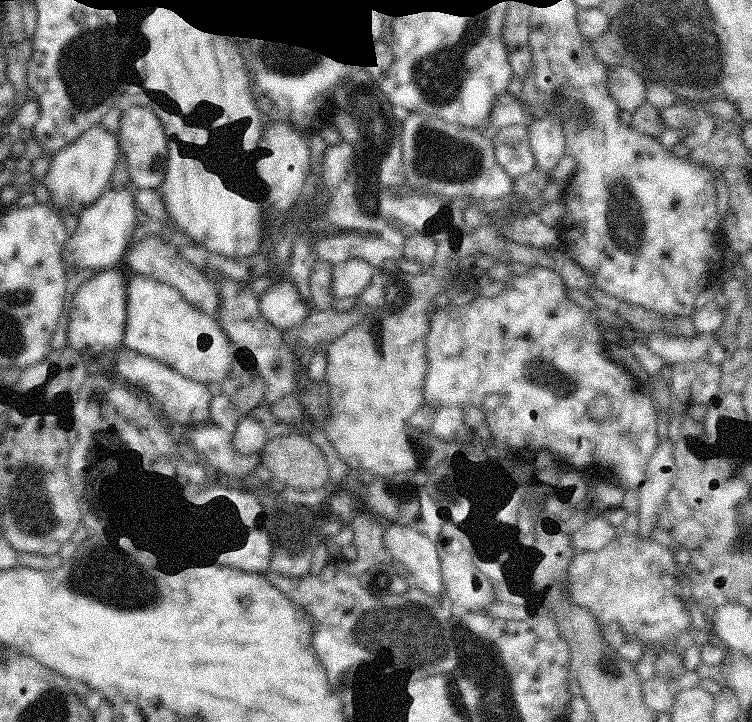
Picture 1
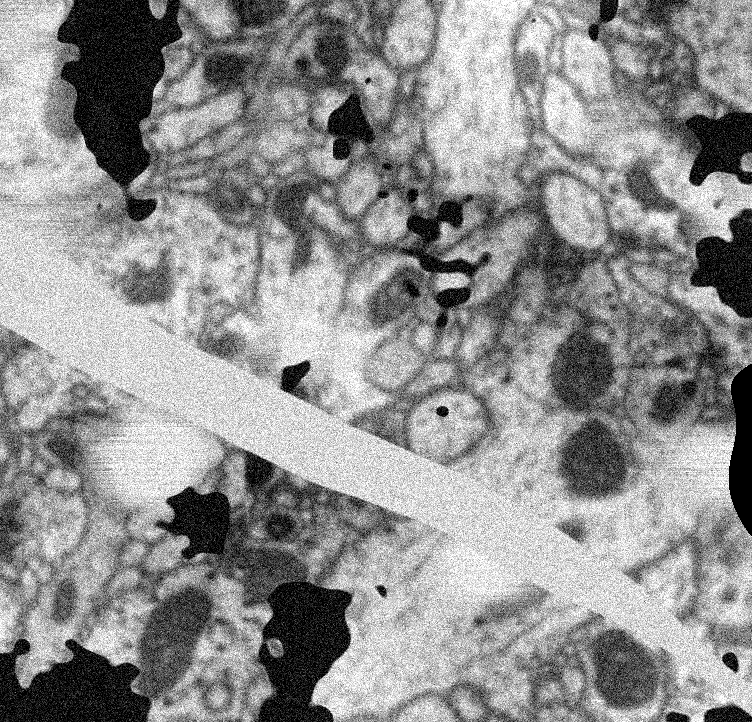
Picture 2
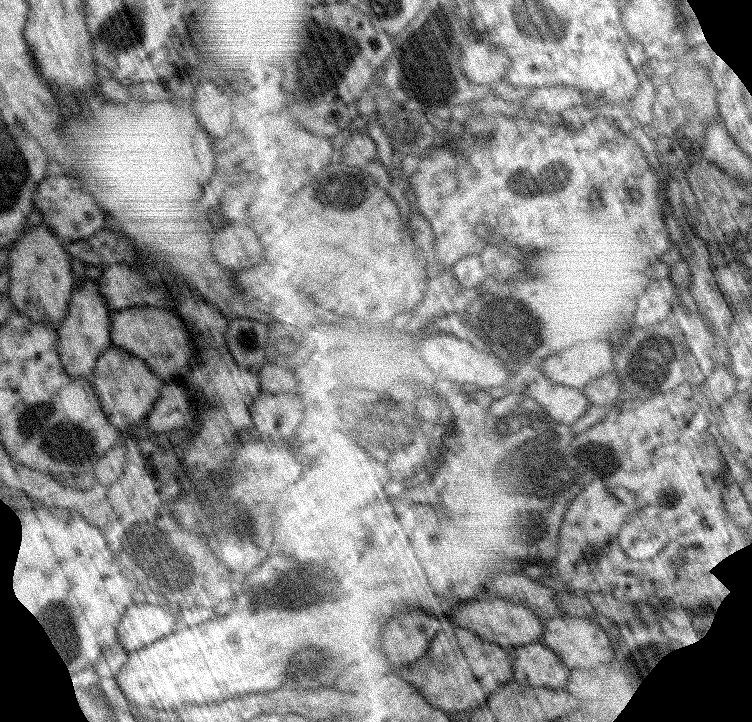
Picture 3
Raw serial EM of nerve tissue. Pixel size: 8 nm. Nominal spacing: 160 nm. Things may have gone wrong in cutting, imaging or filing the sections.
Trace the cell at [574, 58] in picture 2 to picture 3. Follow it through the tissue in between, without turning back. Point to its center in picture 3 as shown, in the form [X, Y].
[42, 282]

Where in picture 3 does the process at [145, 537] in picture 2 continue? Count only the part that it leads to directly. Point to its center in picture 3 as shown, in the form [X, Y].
[578, 366]

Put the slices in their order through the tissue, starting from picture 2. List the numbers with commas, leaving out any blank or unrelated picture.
2, 1, 3

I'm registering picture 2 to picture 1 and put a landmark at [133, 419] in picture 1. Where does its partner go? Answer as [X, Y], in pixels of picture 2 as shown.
[561, 322]

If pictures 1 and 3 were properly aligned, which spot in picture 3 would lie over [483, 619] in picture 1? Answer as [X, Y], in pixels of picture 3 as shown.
[611, 418]

